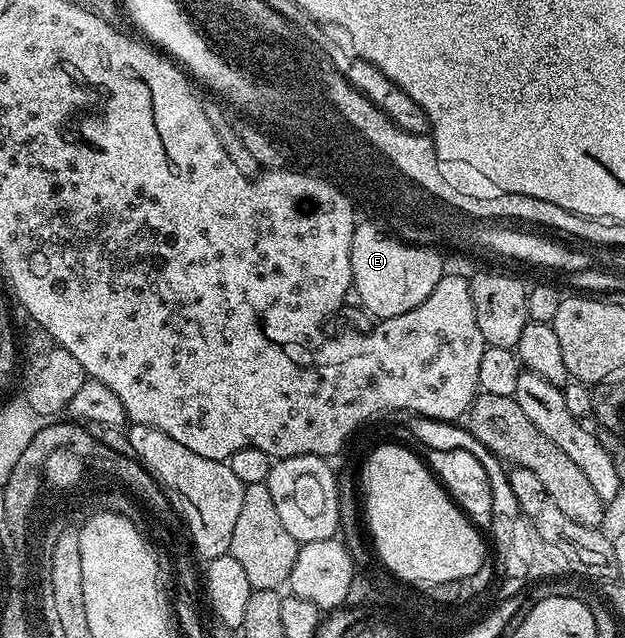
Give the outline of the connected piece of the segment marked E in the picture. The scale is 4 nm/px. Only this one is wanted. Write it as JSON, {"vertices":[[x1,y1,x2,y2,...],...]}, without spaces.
{"vertices":[[361,222,351,238,351,274,360,307,378,321,407,314,426,300,446,275,447,264,433,246,408,243,388,231,380,232,373,224]]}

